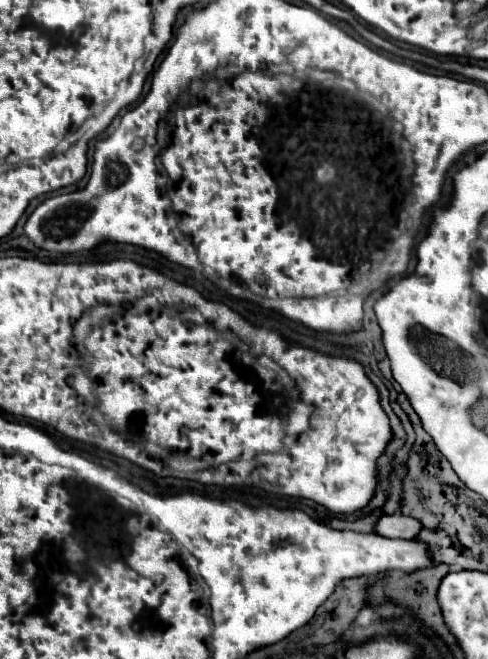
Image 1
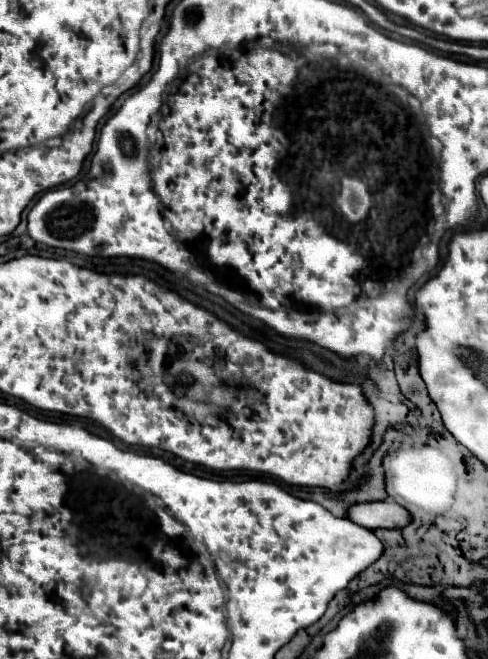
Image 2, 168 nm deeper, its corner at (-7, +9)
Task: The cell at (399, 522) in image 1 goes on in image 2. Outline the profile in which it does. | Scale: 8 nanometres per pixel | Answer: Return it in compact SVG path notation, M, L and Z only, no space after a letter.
M378 501L350 507L348 519L368 529L402 529L412 521L412 515L394 501Z

